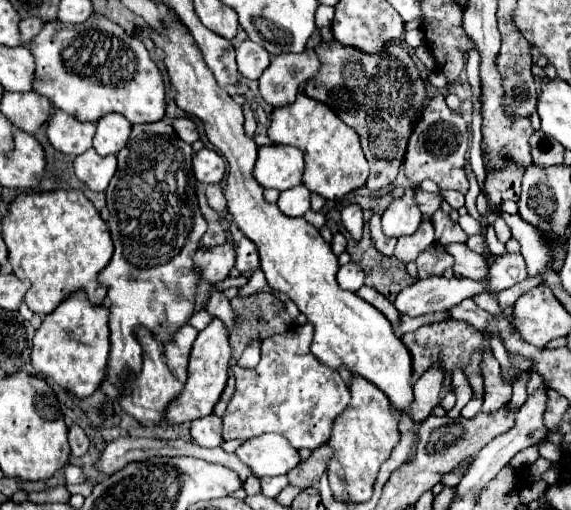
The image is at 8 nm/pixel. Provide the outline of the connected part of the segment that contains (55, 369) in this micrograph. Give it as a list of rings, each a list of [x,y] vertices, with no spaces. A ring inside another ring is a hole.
[[[73,294],[59,306],[59,310],[53,310],[43,318],[41,328],[33,336],[33,350],[31,350],[31,364],[37,372],[45,374],[47,378],[55,380],[63,390],[73,392],[79,398],[91,396],[105,378],[105,366],[109,358],[109,310],[107,308],[93,308],[85,294]]]

